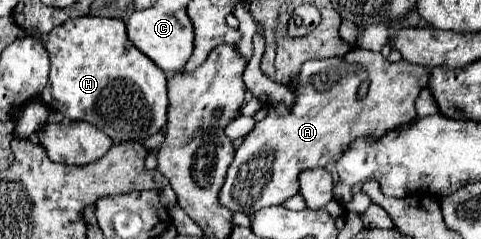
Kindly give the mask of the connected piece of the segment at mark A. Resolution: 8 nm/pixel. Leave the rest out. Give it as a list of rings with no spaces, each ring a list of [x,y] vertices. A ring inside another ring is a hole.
[[[352,48],[344,56],[326,58],[326,60],[310,60],[300,68],[300,74],[292,82],[294,90],[294,106],[286,106],[282,102],[266,104],[268,116],[260,120],[252,132],[246,134],[244,144],[236,150],[234,162],[228,168],[228,176],[220,190],[220,204],[232,212],[254,214],[260,208],[282,204],[286,198],[298,194],[298,174],[306,168],[324,168],[330,158],[338,158],[338,154],[346,148],[346,144],[354,142],[360,136],[382,136],[384,130],[406,124],[416,118],[414,100],[420,90],[428,86],[430,70],[418,64],[410,64],[406,60],[390,62],[378,52]],[[362,82],[368,82],[368,94],[358,98],[358,88]]]

